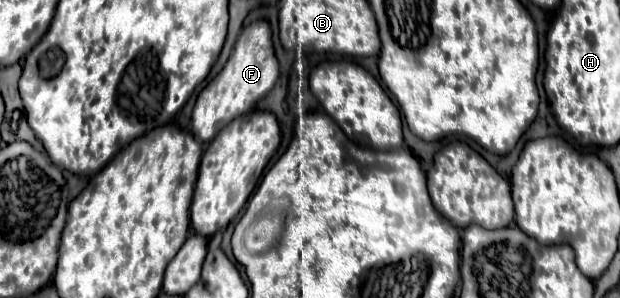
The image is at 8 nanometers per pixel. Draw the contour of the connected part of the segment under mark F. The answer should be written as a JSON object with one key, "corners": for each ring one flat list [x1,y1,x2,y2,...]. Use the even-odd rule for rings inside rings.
{"corners":[[265,21,251,23,247,29,241,31,225,69,197,97,191,115,193,135,203,143,209,143,229,121,249,113,255,107,255,103,273,89,277,77,279,77,279,63,273,51,269,25]]}

